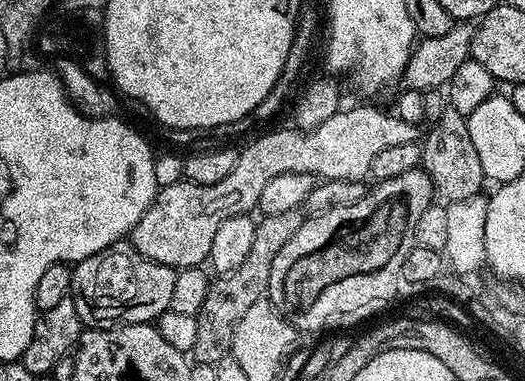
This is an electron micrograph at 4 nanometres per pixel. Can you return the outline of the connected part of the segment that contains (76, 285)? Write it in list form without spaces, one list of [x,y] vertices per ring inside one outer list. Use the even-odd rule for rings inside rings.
[[[112,241],[110,245],[104,245],[102,250],[96,250],[93,256],[78,259],[71,271],[71,289],[69,296],[75,302],[77,316],[87,328],[103,328],[108,324],[122,324],[125,326],[138,326],[140,324],[154,323],[166,310],[171,309],[173,300],[173,280],[176,267],[157,264],[132,246],[130,241]]]

